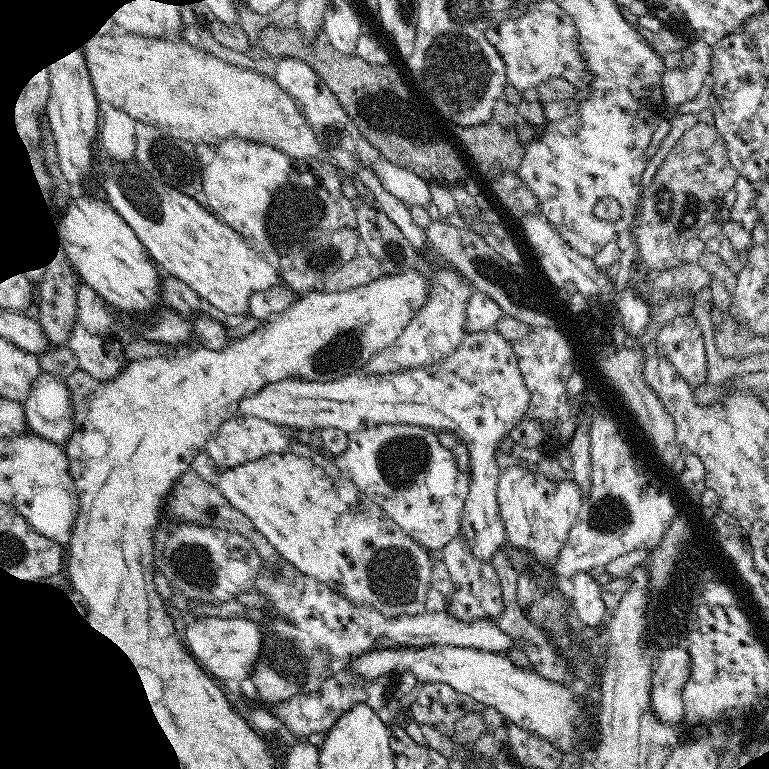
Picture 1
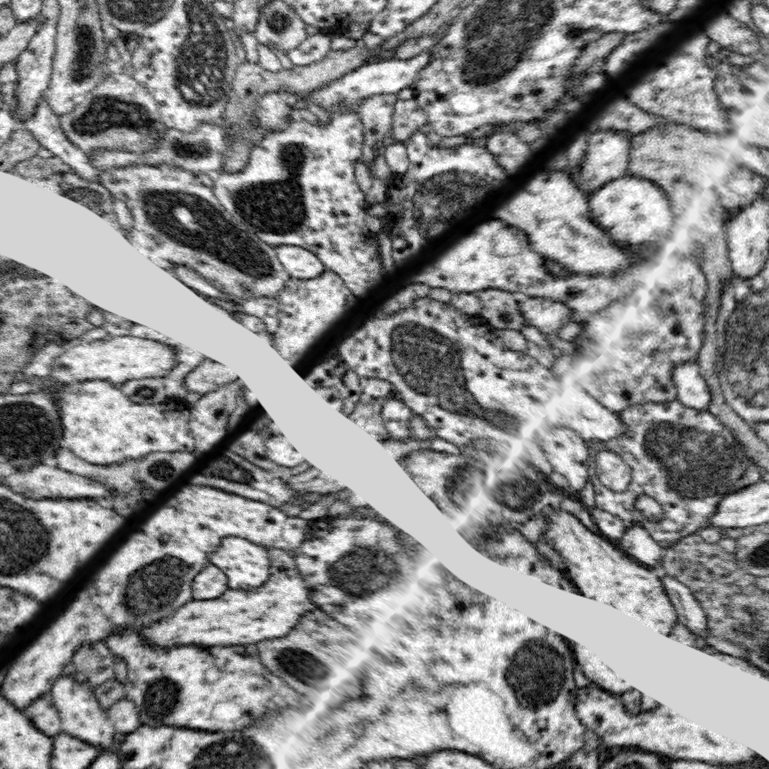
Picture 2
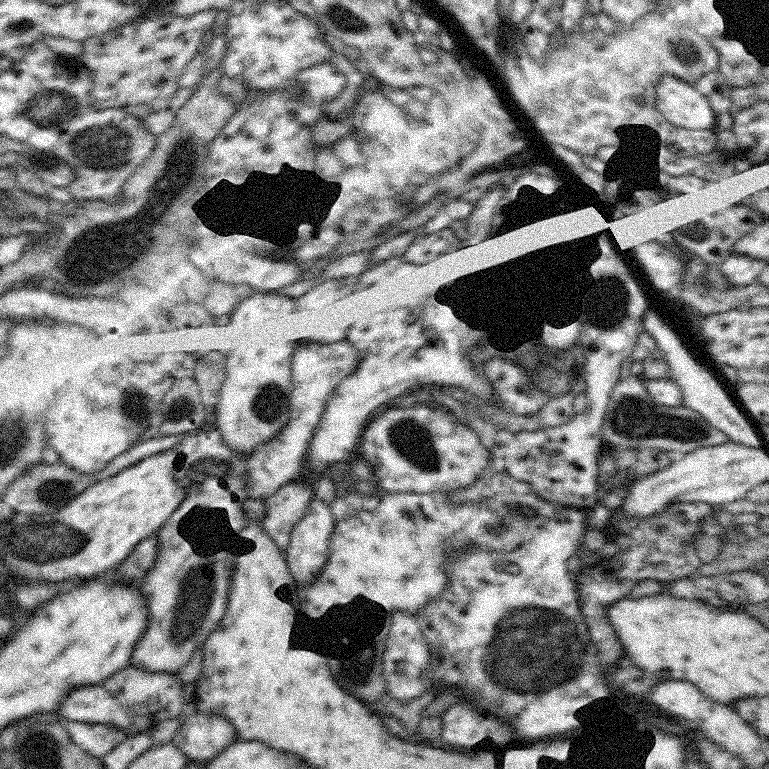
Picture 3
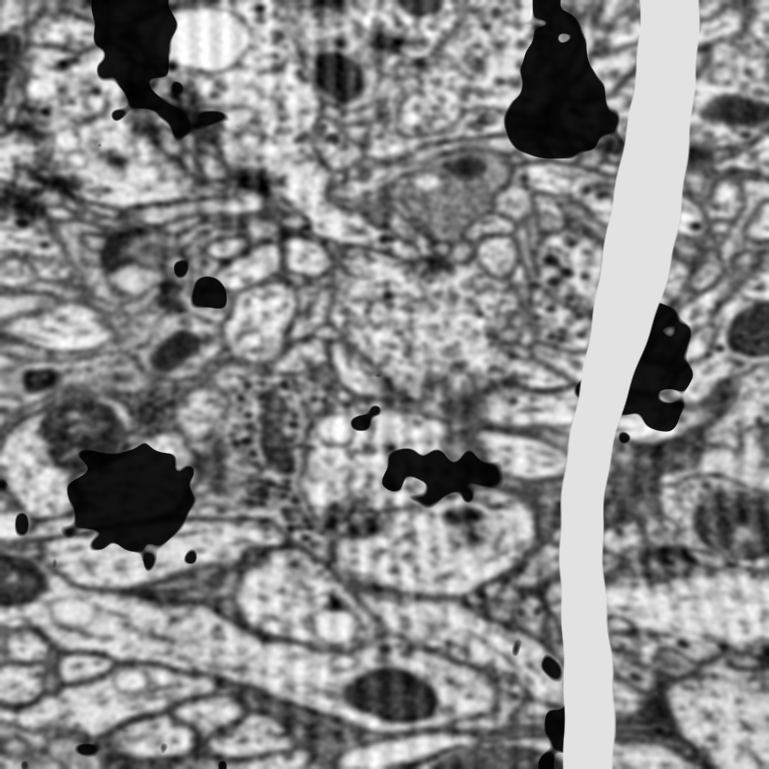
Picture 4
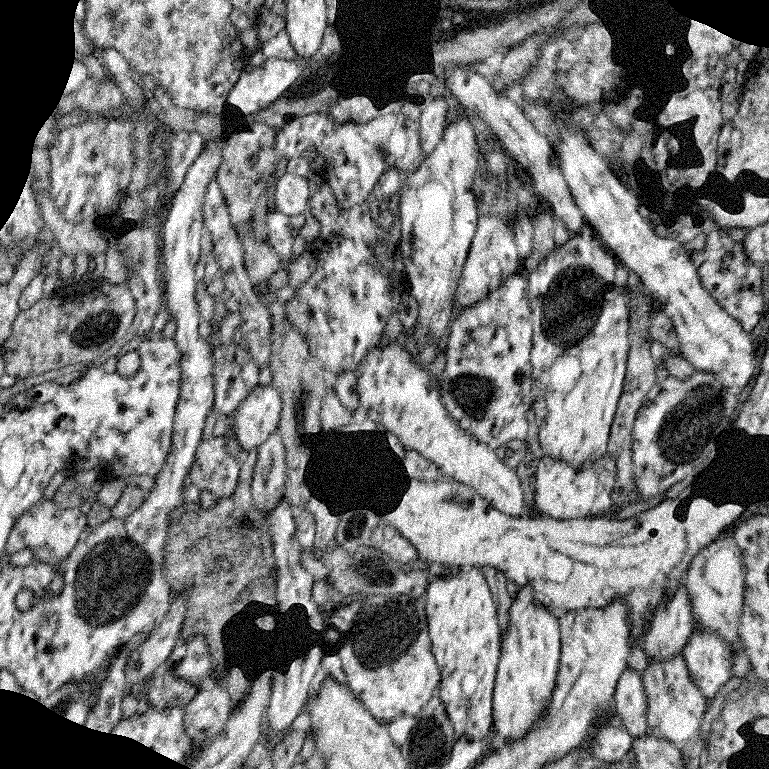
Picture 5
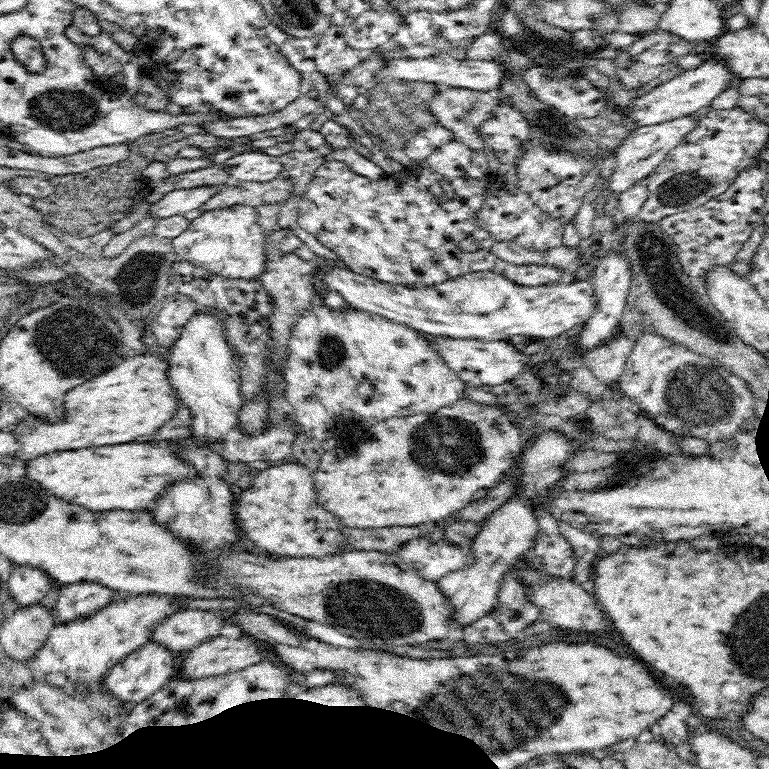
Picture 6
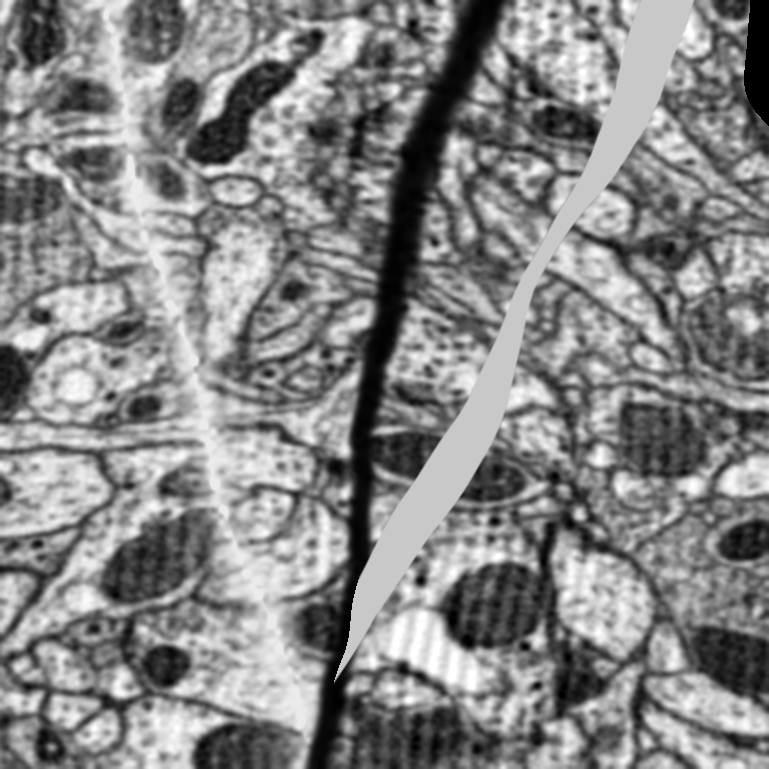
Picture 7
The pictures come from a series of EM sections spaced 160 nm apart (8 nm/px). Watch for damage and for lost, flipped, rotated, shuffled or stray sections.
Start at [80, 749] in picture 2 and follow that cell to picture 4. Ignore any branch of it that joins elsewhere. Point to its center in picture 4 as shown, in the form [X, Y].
[90, 710]

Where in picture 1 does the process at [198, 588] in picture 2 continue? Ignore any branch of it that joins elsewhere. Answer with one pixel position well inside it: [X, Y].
[477, 391]

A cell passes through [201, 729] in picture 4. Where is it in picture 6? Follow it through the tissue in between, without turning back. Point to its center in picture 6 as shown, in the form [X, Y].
[185, 630]

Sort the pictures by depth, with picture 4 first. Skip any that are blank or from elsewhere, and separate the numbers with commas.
4, 6, 5, 1, 3, 7, 2

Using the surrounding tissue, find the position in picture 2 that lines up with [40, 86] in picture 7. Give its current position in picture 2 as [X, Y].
[81, 102]

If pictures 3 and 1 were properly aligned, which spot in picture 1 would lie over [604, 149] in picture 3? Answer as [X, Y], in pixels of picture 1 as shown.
[728, 491]

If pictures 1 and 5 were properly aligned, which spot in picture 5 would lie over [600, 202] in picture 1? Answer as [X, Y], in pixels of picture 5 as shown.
[129, 380]

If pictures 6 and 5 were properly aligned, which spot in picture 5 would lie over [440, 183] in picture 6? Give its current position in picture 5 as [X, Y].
[314, 209]

